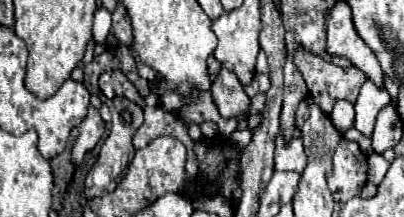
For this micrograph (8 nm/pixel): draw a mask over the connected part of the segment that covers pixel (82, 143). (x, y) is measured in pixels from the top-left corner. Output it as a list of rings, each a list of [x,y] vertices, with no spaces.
[[[90,105],[86,119],[82,121],[82,125],[78,129],[80,129],[80,135],[72,147],[72,163],[76,163],[76,165],[82,163],[84,155],[88,151],[92,151],[96,147],[96,143],[100,141],[100,137],[104,135],[104,121],[100,119],[98,109],[94,109]]]

